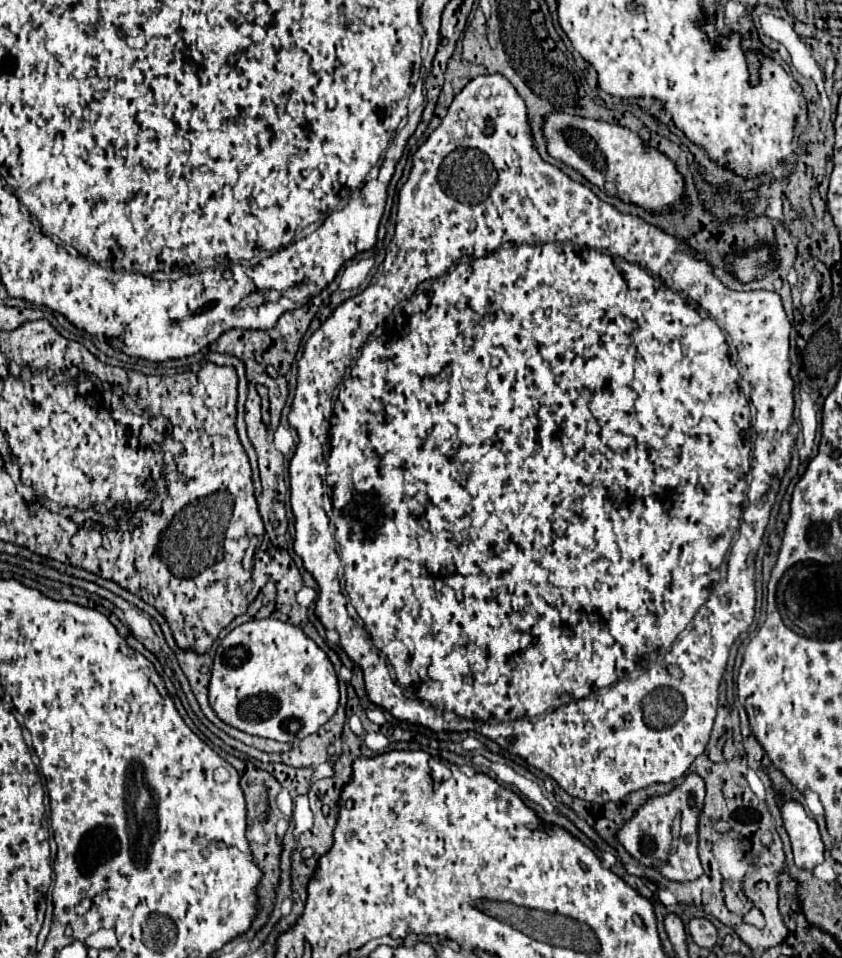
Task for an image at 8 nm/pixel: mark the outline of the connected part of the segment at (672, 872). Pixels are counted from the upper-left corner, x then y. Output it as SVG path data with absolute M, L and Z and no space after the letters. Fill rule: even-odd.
M688 774L686 780L676 786L672 792L668 794L662 794L662 796L652 796L648 798L638 810L636 814L624 822L616 834L616 840L626 848L626 852L636 858L640 864L644 866L650 866L650 868L658 868L660 874L666 878L666 880L672 880L672 882L692 882L696 878L700 878L704 874L702 870L702 864L700 864L700 858L698 858L698 818L700 818L700 812L702 812L702 806L704 806L704 780L698 776L698 774ZM674 818L680 818L682 826L680 826L680 836L678 836L678 842L674 842L672 838L672 822Z

